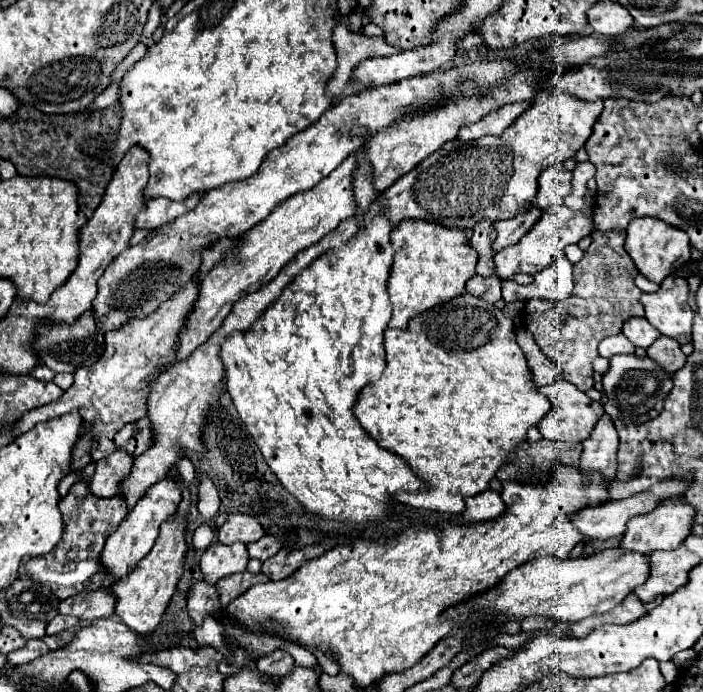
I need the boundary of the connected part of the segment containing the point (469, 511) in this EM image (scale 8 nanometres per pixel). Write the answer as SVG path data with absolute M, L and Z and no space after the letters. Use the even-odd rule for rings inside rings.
M488 489L488 491L482 491L480 495L466 499L466 509L462 511L462 517L466 521L490 521L494 517L500 517L504 509L506 505L500 493L494 493L492 489Z

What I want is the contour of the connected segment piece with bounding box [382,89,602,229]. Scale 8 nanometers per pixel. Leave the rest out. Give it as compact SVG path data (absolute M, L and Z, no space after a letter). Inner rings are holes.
M544 89L536 95L532 105L498 137L480 137L472 141L468 147L460 141L444 143L436 153L426 157L416 169L398 179L388 191L384 191L382 199L388 201L390 223L398 225L402 219L426 219L434 223L442 223L444 227L464 227L470 229L482 217L490 221L512 219L524 213L530 201L536 197L536 179L538 175L556 163L564 163L574 157L574 153L584 147L586 139L592 135L592 127L602 113L602 101L586 103L582 99L574 99L564 91Z

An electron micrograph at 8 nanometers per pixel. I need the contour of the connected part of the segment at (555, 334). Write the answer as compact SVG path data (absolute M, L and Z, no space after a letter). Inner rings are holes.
M594 231L592 233L598 257L604 259L604 265L600 263L596 267L596 273L582 273L586 271L586 263L580 261L574 265L576 273L576 289L566 301L540 301L530 299L524 305L522 321L524 327L532 333L538 347L552 359L552 363L560 371L560 379L576 385L580 391L588 391L594 385L594 371L592 361L598 357L598 343L606 335L616 335L622 329L622 323L628 317L644 315L644 309L640 305L642 291L634 285L634 277L638 275L638 269L634 267L634 275L630 275L630 263L632 259L624 251L624 231ZM582 277L586 279L604 279L604 283L582 283Z

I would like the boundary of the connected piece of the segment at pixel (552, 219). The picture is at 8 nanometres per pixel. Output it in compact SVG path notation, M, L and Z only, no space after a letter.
M554 205L542 211L542 217L538 219L538 223L522 237L520 243L516 243L514 247L506 247L502 251L498 251L494 255L494 273L498 277L512 279L516 273L538 273L544 267L548 267L550 263L554 263L554 259L558 259L560 255L564 255L564 249L572 243L578 243L582 237L590 235L594 231L594 221L592 215L584 215L582 211L572 211L566 205Z

